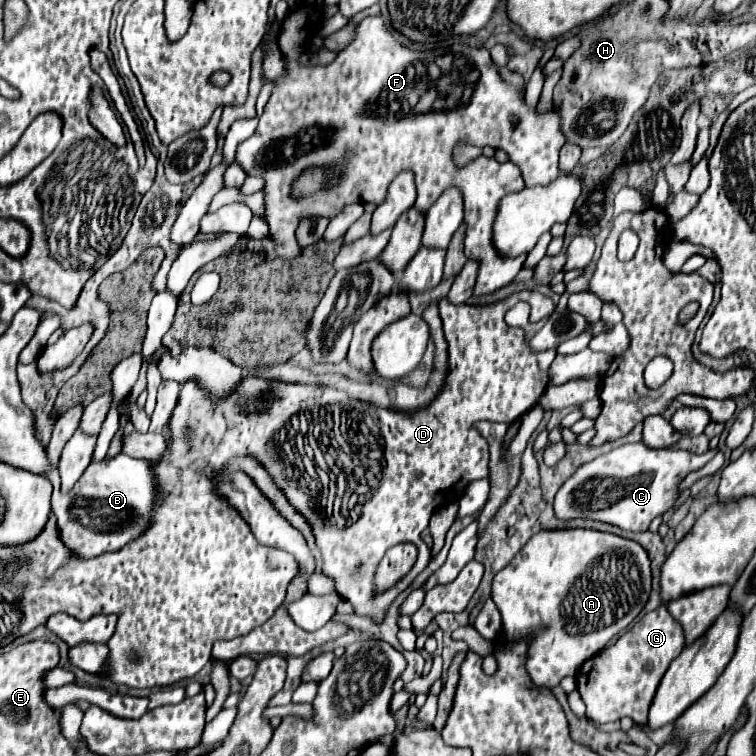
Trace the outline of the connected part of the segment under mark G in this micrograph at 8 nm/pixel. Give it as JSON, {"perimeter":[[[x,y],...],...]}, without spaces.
{"perimeter":[[[660,605],[658,609],[646,613],[624,635],[620,635],[614,645],[602,649],[582,665],[580,677],[586,681],[578,681],[578,693],[586,705],[586,717],[594,723],[610,723],[622,717],[632,717],[636,723],[646,725],[648,707],[656,687],[672,659],[676,659],[682,649],[682,627],[674,623],[668,609]]]}

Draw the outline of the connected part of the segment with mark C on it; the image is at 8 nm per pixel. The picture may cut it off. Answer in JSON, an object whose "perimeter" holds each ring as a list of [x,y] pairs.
{"perimeter":[[[626,443],[582,465],[554,499],[558,519],[596,519],[626,531],[648,531],[652,519],[664,515],[680,497],[680,483],[688,473],[704,467],[714,453],[698,455],[686,449],[652,449],[644,443]]]}

